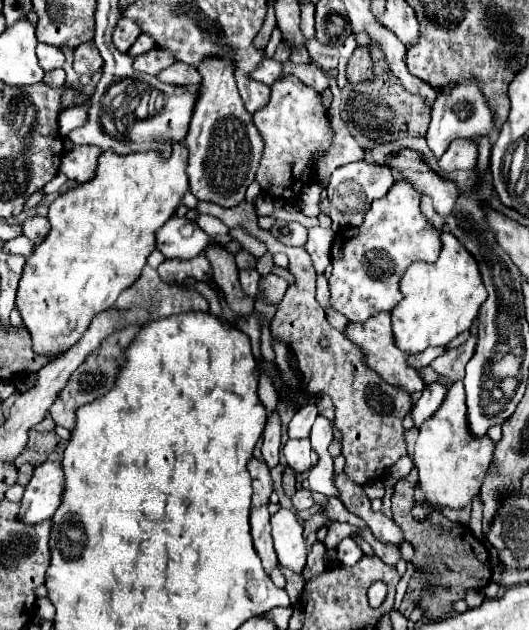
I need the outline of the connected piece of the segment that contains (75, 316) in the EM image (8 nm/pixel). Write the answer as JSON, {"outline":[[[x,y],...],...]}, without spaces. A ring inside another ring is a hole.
{"outline":[[[174,145],[172,157],[166,161],[154,151],[124,157],[102,153],[96,177],[66,191],[50,205],[48,221],[52,229],[26,261],[16,297],[16,309],[32,337],[34,353],[54,359],[62,351],[68,351],[84,335],[90,321],[110,309],[118,295],[140,277],[148,255],[156,249],[156,231],[174,215],[182,195],[188,191],[186,157],[188,149],[184,145]]]}

